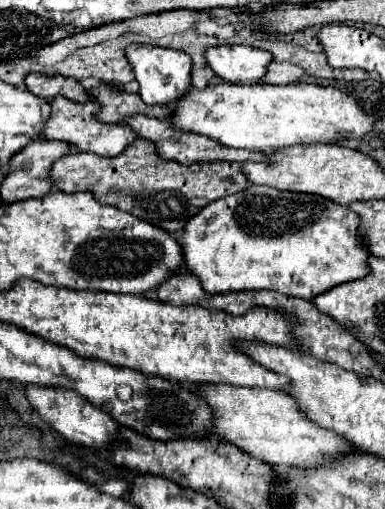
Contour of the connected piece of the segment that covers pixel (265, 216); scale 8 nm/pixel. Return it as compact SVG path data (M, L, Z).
M247 186L245 190L219 198L215 202L211 202L209 206L205 206L199 214L195 214L183 228L183 236L177 238L181 250L183 250L183 262L185 268L195 274L201 282L201 286L209 292L209 294L225 294L225 292L243 292L243 290L273 290L273 292L281 292L287 296L295 296L295 298L303 298L303 300L313 300L315 296L319 296L321 292L331 290L333 286L339 286L343 282L355 280L355 278L365 278L367 274L367 250L363 250L363 242L357 236L359 230L359 216L351 214L351 210L347 210L345 206L339 206L335 202L327 202L325 198L319 196L311 196L311 194L289 194L289 192L281 192L281 190L273 190L269 186Z

